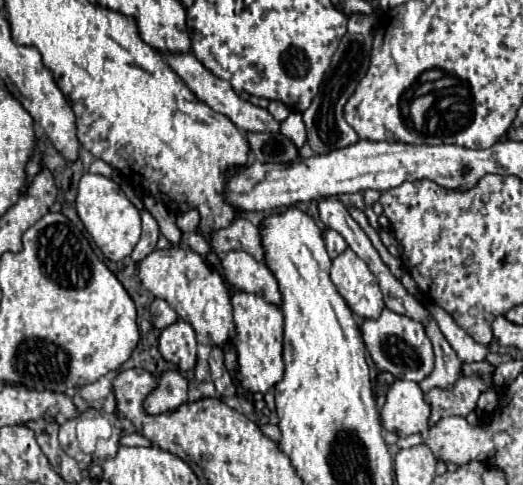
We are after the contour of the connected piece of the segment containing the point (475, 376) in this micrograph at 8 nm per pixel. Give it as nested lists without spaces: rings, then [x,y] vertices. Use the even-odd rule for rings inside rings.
[[[489,361],[463,363],[461,375],[451,389],[435,387],[427,391],[425,399],[431,405],[429,427],[433,427],[437,421],[445,417],[451,415],[467,417],[471,411],[475,411],[479,395],[493,387],[493,373],[495,367]]]

